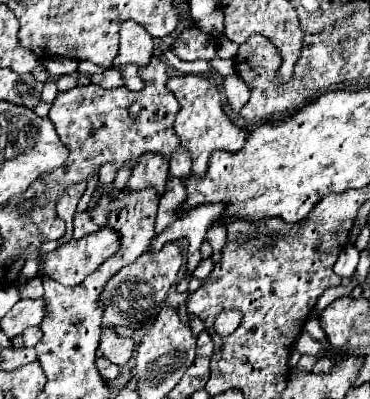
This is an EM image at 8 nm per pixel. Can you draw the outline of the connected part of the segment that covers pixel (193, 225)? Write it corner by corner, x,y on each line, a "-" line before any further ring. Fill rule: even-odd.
217,202
217,204
199,204
187,212
183,212
171,226
167,226
161,234
153,236
147,248
147,254
157,254
165,242
177,242
181,238
185,238
189,242
189,274
193,274
195,266
201,262
199,256
199,246
205,240
205,232
211,224
215,224
217,220
223,218
225,214
225,204

